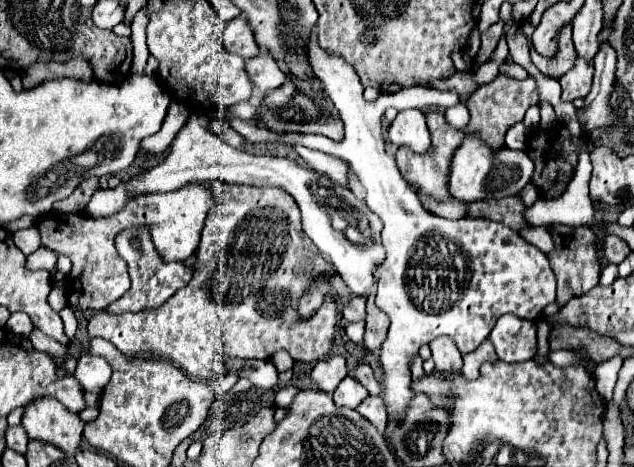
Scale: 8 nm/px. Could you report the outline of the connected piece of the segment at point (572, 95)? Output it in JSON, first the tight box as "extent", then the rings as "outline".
{"extent":[558,56,594,100],"outline":[[[576,56],[574,66],[558,80],[562,86],[560,98],[562,100],[586,98],[592,88],[592,76],[594,76],[594,62]]]}

